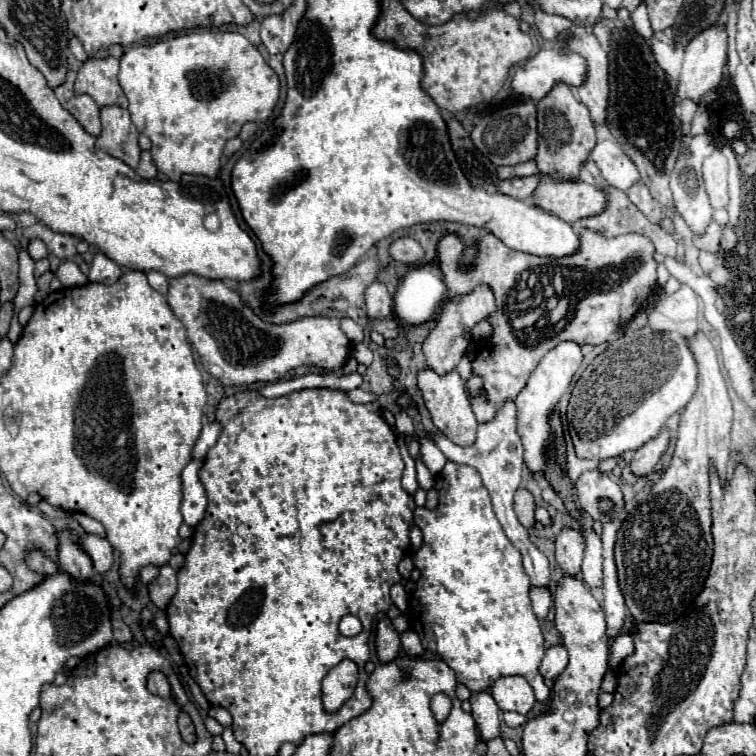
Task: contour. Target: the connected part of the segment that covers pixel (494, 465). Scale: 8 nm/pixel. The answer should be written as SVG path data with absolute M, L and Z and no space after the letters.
M508 402L504 404L496 418L492 422L486 422L486 424L480 424L478 426L478 438L472 446L468 448L462 448L462 446L456 446L454 442L450 442L446 436L434 436L438 448L446 454L448 460L456 462L456 464L466 464L466 466L472 466L478 470L478 474L482 476L482 484L486 486L486 490L490 492L490 498L492 498L492 506L494 506L494 512L496 512L496 518L498 522L502 524L508 540L520 550L522 554L522 564L524 564L524 570L526 574L530 576L530 582L532 586L536 588L548 588L550 584L550 568L548 568L548 558L532 544L530 536L528 536L528 530L518 522L516 514L514 514L514 508L512 508L512 498L514 498L514 492L518 490L518 484L520 484L520 476L522 476L522 442L520 442L520 436L516 434L516 406L514 402Z

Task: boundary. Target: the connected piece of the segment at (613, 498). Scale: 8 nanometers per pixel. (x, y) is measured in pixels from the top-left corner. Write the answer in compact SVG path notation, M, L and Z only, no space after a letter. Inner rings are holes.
M588 470L582 472L580 478L576 480L576 494L578 494L578 504L584 512L588 512L594 520L606 522L612 514L620 514L624 510L624 498L620 492L620 486L608 476L598 470ZM600 500L610 500L612 502L612 512L602 512L600 510Z

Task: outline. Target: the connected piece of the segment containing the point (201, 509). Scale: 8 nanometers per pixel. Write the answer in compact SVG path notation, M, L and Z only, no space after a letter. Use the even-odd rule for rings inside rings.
M192 460L184 470L182 470L182 482L184 482L184 498L180 512L184 516L184 522L194 528L206 512L206 492L204 486L198 480L198 470L202 466L202 460Z

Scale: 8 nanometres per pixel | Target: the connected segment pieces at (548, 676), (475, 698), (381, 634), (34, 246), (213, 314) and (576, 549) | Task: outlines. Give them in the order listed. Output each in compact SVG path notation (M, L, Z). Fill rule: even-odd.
M552 646L546 650L546 656L540 664L540 674L544 676L546 682L554 680L558 674L562 674L562 670L568 664L568 654L564 646Z
M486 690L474 692L470 696L470 704L472 704L472 716L476 720L480 736L486 742L500 736L500 710L498 710L494 698L490 696L490 692L486 692Z
M382 618L376 626L376 652L382 664L392 662L400 652L400 634L394 630L390 618Z
M32 240L28 244L28 254L32 256L32 260L40 260L40 258L48 256L48 250L46 250L46 246L44 246L42 240Z
M182 274L168 282L168 306L184 324L186 336L200 354L202 366L226 386L276 382L298 366L336 370L350 356L352 344L342 332L338 318L316 316L276 326L262 322L248 306L244 306L230 282L196 274Z
M566 526L556 536L556 562L562 566L566 574L572 576L580 574L584 548L586 548L584 532L576 526Z

